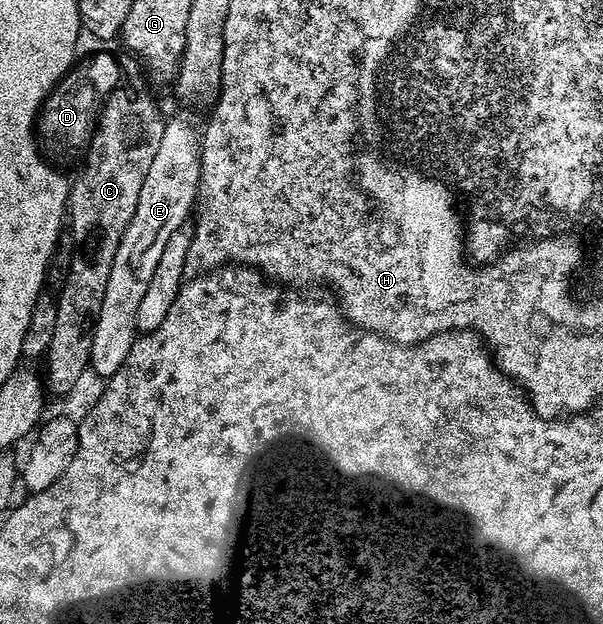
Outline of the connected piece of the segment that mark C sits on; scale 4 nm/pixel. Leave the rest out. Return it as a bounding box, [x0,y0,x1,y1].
[45,84,165,395]

